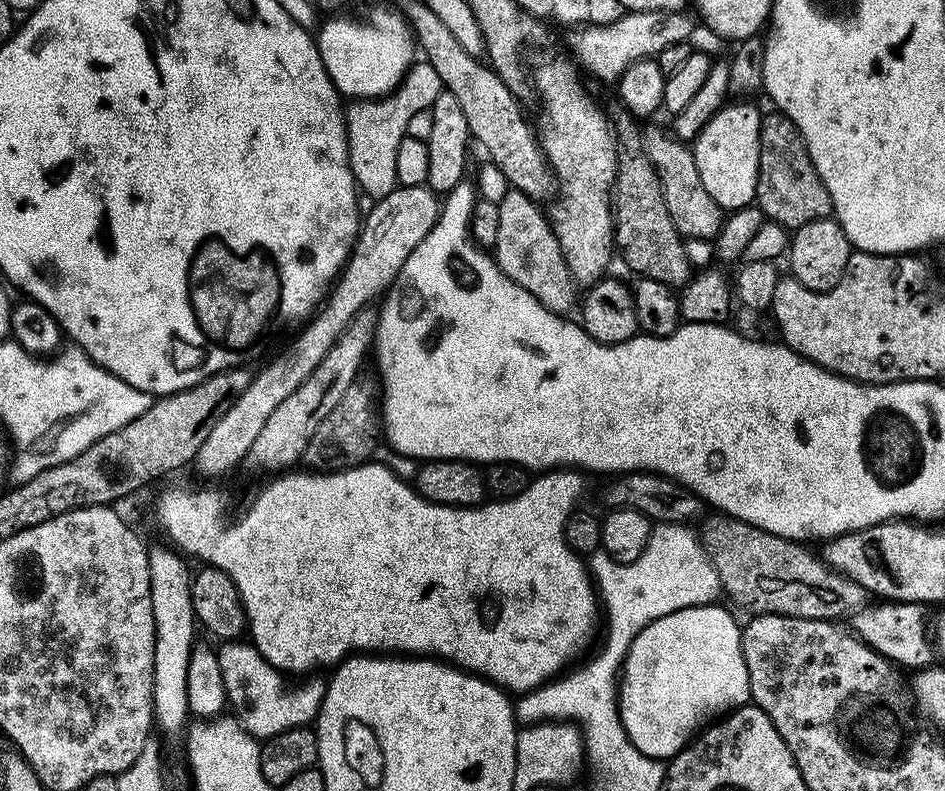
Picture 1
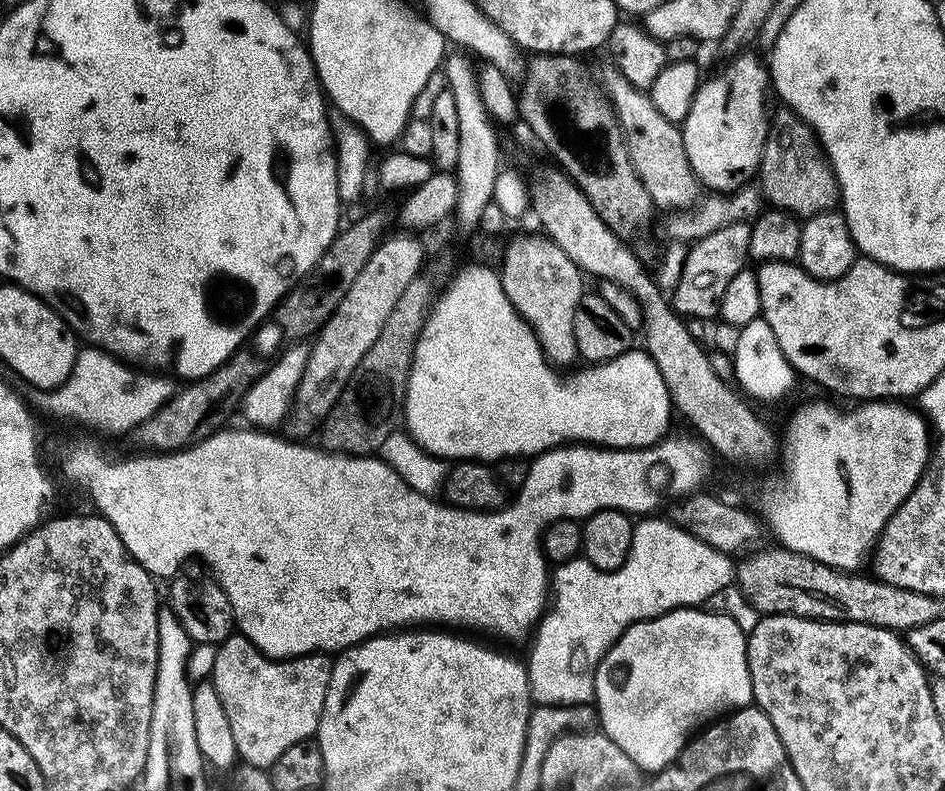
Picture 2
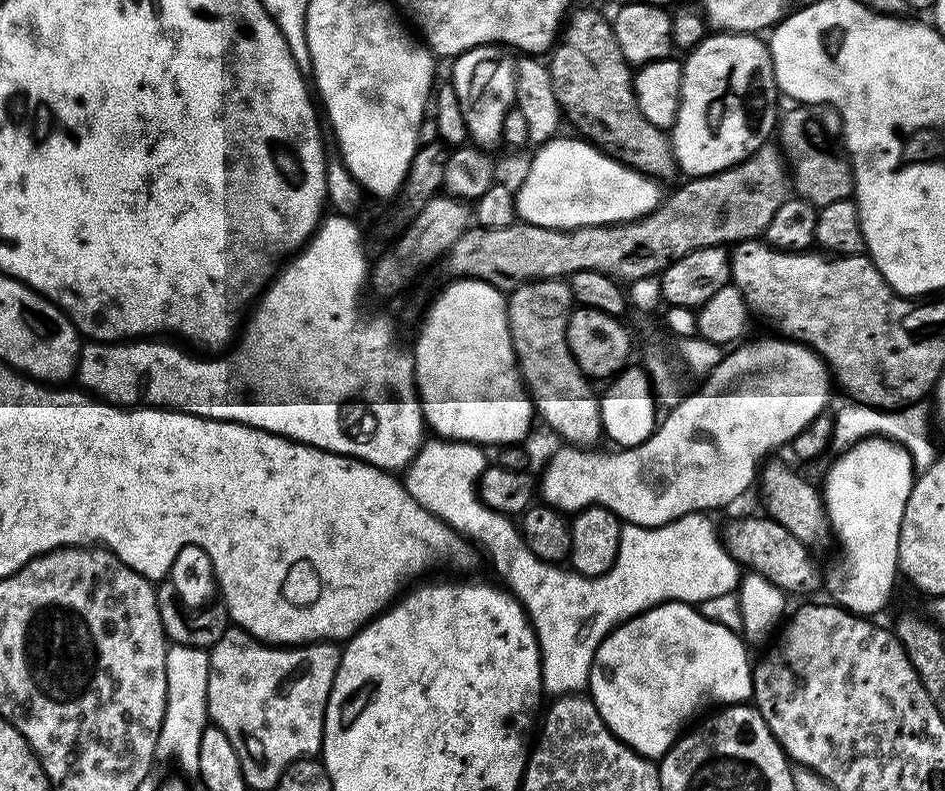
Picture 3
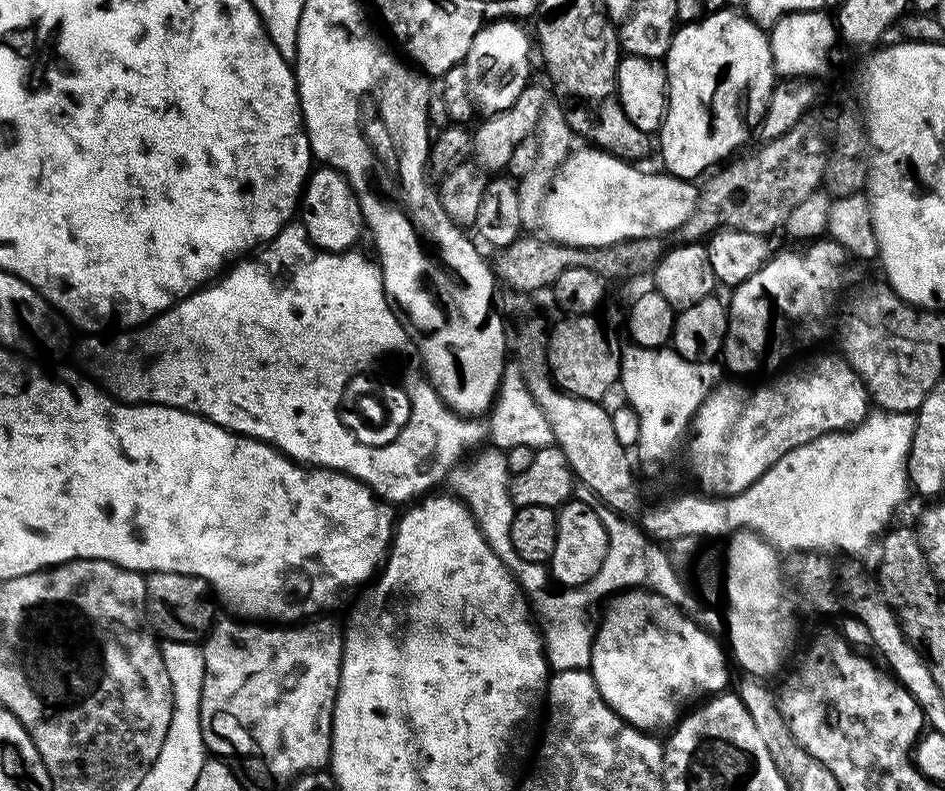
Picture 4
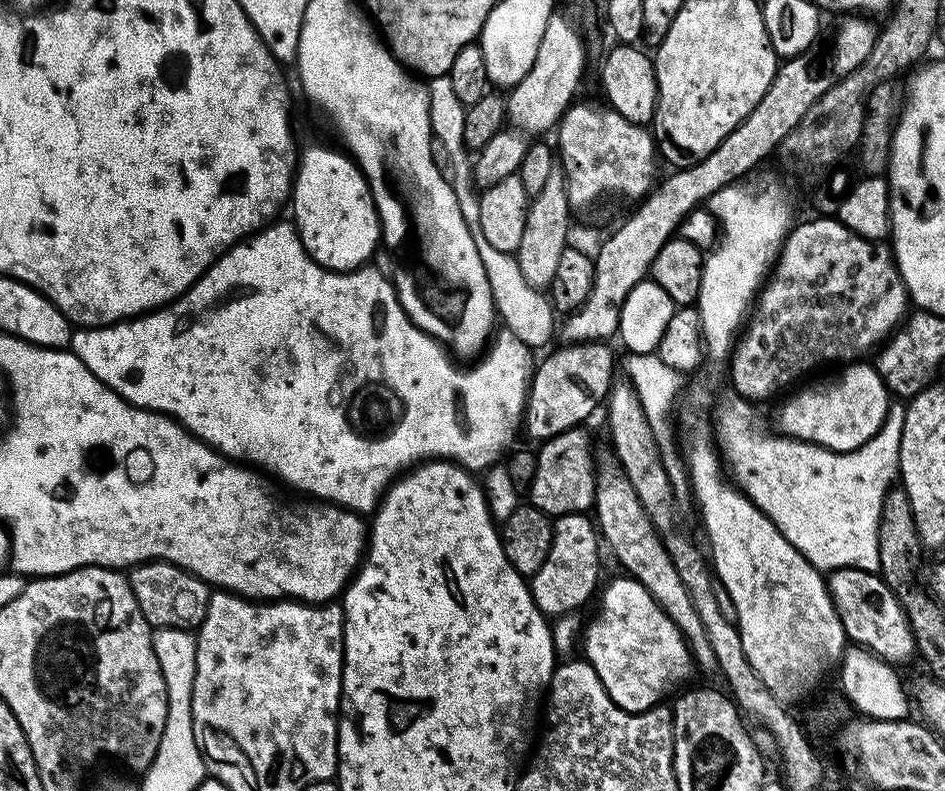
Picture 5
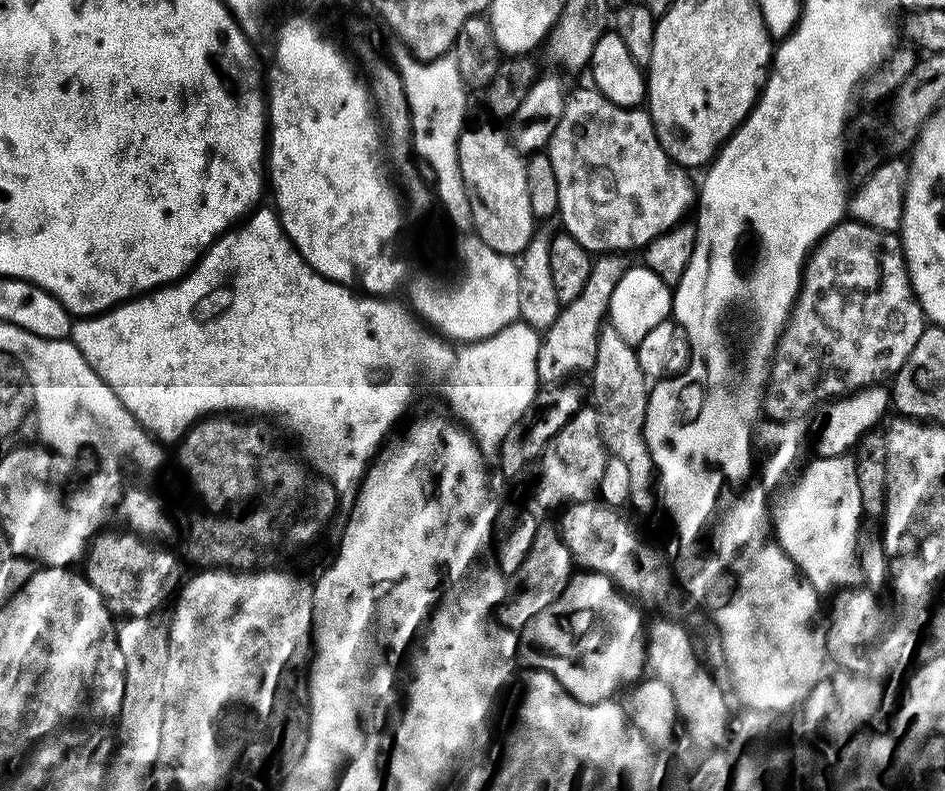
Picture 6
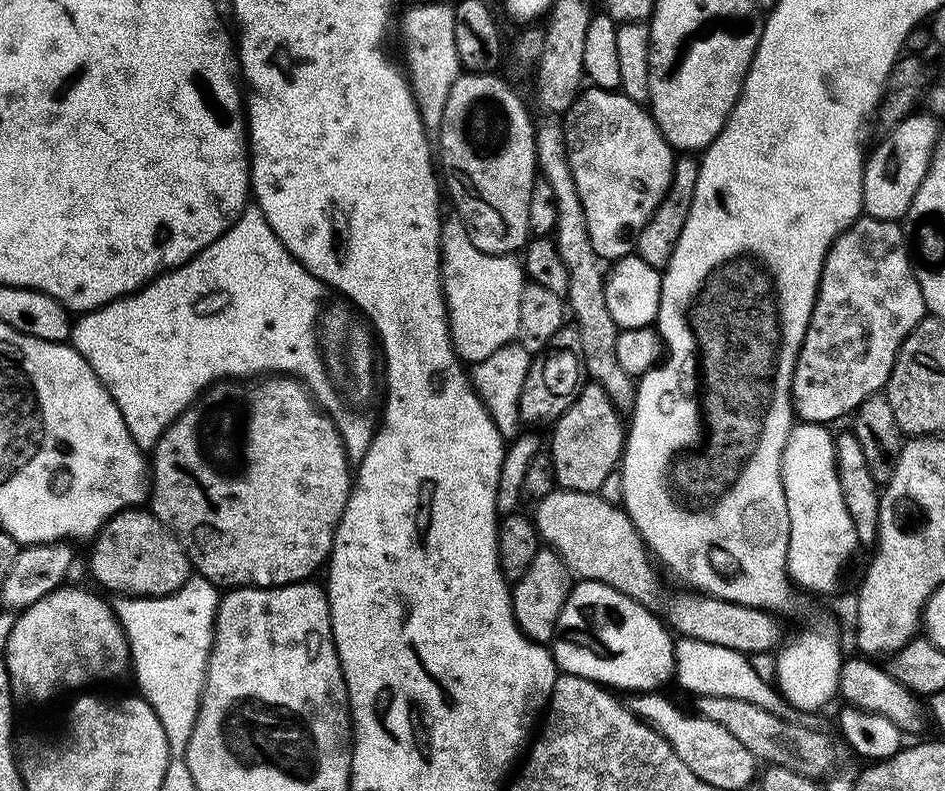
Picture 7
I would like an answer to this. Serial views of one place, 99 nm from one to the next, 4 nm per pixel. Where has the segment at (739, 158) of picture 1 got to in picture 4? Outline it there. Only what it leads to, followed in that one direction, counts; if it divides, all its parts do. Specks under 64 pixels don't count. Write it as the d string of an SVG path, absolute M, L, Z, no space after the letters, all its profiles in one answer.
M725 6L702 20L677 27L676 36L663 61L662 67L668 74L668 112L658 133L660 156L664 159L663 167L678 179L695 181L707 168L715 169L723 165L736 154L731 152L738 151L754 136L768 112L768 103L778 83L772 41L761 25L743 11L740 12Z

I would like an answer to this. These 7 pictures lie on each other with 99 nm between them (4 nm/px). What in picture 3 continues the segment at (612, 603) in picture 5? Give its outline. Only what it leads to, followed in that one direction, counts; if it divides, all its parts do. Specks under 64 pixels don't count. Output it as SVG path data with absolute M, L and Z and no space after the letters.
M675 602L671 604L659 604L656 608L650 608L646 612L639 612L637 616L632 616L628 620L625 620L623 624L619 624L598 646L598 650L594 654L590 678L588 679L587 691L590 693L590 699L596 704L598 714L605 720L605 725L622 743L627 744L640 756L649 758L664 756L672 749L672 745L680 739L685 729L697 719L695 716L699 712L705 711L704 713L707 713L717 706L743 704L752 700L753 665L750 663L750 660L748 664L748 652L744 649L745 641L739 635L737 636L726 625L719 624L718 621L711 620L708 616L703 616L700 610L697 610L690 604L677 604Z

